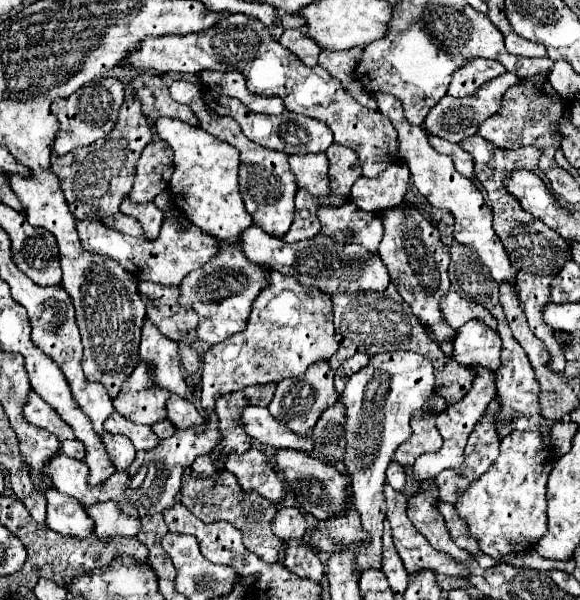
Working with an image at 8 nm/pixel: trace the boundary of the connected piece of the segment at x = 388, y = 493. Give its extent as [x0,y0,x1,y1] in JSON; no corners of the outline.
[385,485,467,577]

